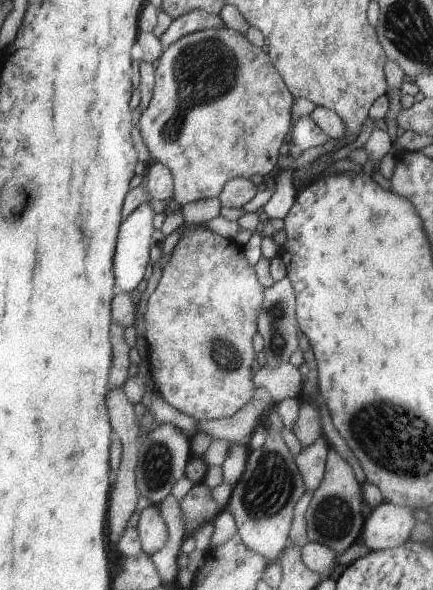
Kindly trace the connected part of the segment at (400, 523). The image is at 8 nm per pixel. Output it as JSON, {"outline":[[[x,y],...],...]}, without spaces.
{"outline":[[[384,501],[366,519],[363,528],[365,548],[372,551],[405,545],[416,526],[414,509]]]}

